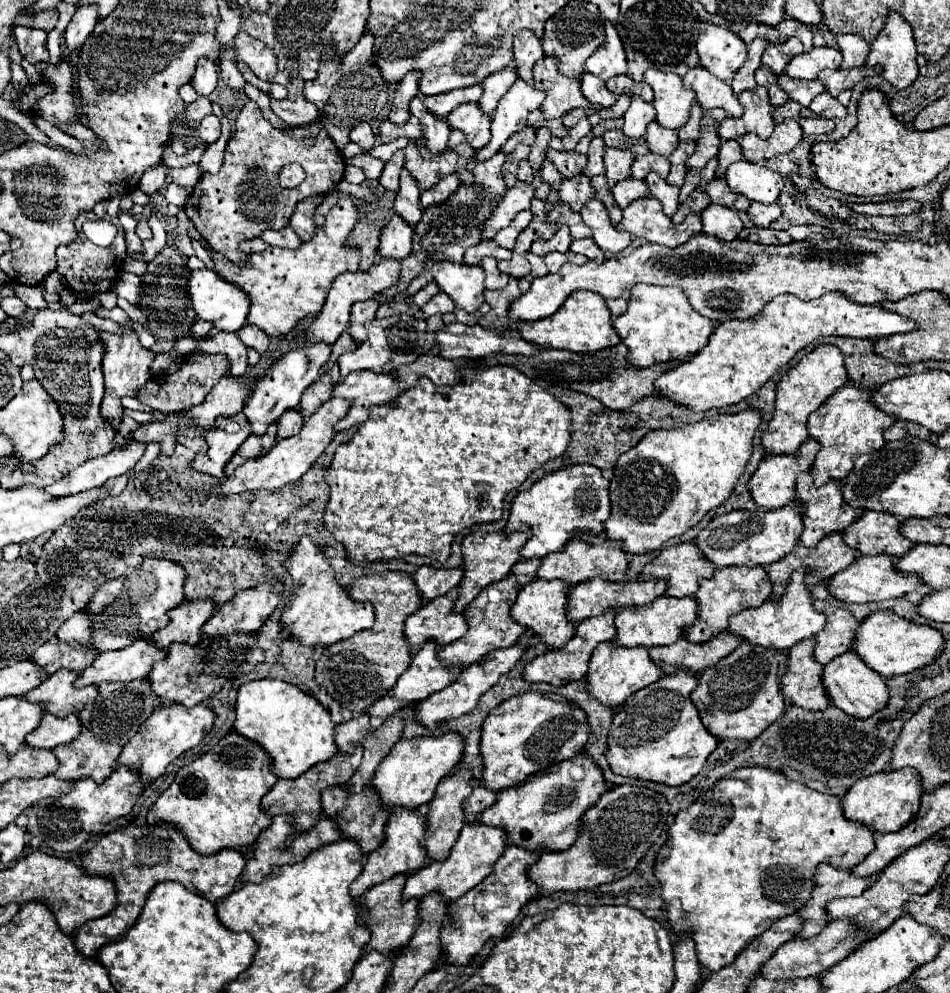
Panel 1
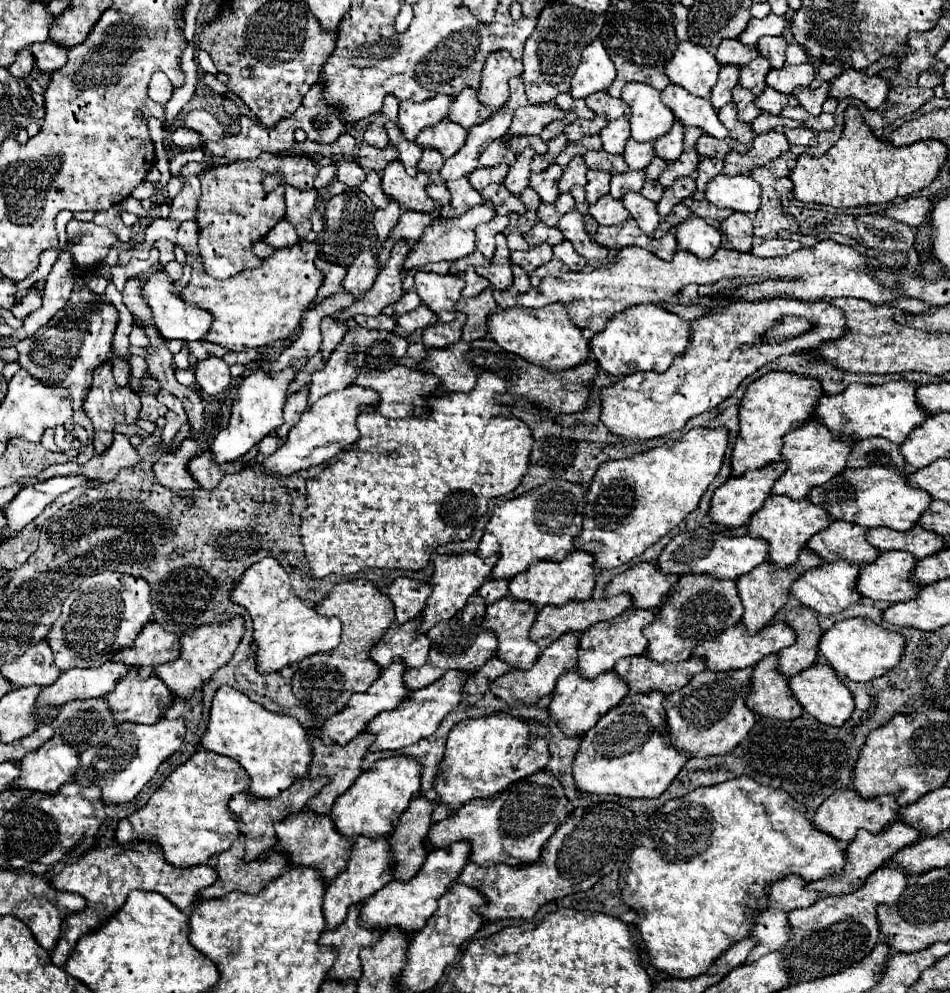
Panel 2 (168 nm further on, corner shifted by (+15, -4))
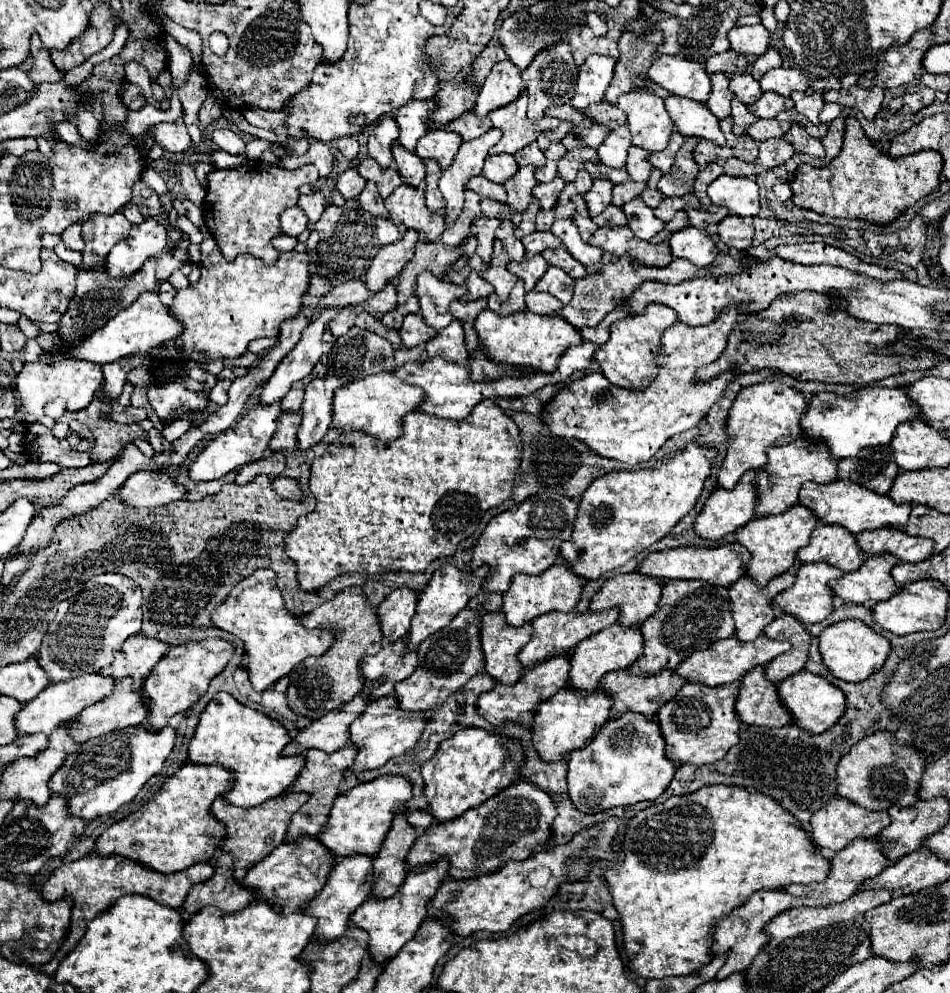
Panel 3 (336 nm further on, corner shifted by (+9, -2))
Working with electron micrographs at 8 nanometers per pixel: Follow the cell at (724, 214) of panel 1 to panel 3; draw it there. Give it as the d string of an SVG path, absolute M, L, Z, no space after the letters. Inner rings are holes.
M692 225L676 231L668 243L672 247L674 257L684 257L698 267L712 265L718 257L718 249L712 237L702 229L694 229Z

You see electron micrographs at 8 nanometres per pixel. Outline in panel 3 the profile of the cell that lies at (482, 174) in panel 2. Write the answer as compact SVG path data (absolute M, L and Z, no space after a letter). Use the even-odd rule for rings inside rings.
M482 175L472 177L466 187L472 189L472 191L476 191L480 197L488 197L488 199L496 199L496 201L506 203L504 185L494 185L494 181L486 181L486 177L482 177Z

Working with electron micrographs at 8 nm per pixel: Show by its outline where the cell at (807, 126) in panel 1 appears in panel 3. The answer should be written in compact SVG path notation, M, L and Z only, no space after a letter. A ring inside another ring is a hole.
M792 123L790 131L784 135L800 153L808 153L808 155L816 155L816 157L824 157L824 147L820 143L820 139L810 137L798 123Z

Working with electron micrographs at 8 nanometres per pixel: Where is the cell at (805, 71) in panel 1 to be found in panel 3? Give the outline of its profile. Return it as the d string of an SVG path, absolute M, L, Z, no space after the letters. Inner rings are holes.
M778 67L778 69L770 69L760 79L760 87L764 91L776 91L784 97L790 97L792 91L806 91L810 87L810 79L800 69Z

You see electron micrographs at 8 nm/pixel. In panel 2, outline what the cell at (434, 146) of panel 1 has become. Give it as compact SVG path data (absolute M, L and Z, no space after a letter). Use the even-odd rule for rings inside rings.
M392 121L386 123L386 133L388 133L388 141L400 153L400 163L406 167L408 175L416 175L418 173L416 167L422 157L422 147L416 147L416 143L404 143L404 139L400 139L400 131L396 131L396 125Z

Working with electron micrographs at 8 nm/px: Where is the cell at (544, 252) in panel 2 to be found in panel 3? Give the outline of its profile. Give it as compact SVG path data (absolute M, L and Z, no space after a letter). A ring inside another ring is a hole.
M534 255L526 261L510 261L508 269L526 283L526 291L532 291L536 281L546 273L548 265L546 265L546 259L542 255Z

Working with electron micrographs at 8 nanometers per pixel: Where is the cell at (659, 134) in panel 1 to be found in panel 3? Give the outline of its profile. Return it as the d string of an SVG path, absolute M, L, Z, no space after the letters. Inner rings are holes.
M634 145L628 149L626 171L630 173L632 181L648 181L650 171L652 171L652 165L650 165L648 157L650 157L650 153L644 151L644 149L638 149Z

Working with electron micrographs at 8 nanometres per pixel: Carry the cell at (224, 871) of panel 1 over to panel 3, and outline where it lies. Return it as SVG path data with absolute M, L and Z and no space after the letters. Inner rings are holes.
M90 853L78 861L72 861L68 865L62 865L60 869L56 869L50 879L44 883L42 887L42 897L46 901L54 901L54 899L62 899L64 895L72 897L74 899L74 907L72 907L72 923L70 923L70 933L66 937L66 941L62 943L62 947L58 949L58 953L52 957L52 961L48 961L46 965L42 965L40 969L46 971L48 975L54 975L56 973L56 967L60 965L60 961L78 945L78 941L82 939L84 935L84 929L86 929L86 923L92 921L94 917L98 917L100 913L104 913L118 897L130 893L138 893L138 895L146 895L146 897L152 897L172 909L180 909L190 887L192 885L198 885L202 881L208 881L210 877L214 875L214 869L210 863L198 863L198 865L192 865L184 871L176 871L176 873L170 873L170 875L164 875L160 871L154 871L138 861L132 861L128 857L122 857L122 855L108 855L108 857L102 857L98 853Z

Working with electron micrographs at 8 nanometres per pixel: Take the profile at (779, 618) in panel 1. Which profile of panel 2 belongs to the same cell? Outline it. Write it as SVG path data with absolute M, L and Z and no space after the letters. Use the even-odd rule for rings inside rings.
M778 621L778 623L770 623L766 625L760 633L756 635L750 635L746 631L746 627L742 623L738 623L736 627L728 627L726 631L722 631L714 641L706 641L702 643L700 647L696 647L692 651L692 657L702 657L706 661L706 669L712 671L712 673L718 673L718 671L732 671L732 669L744 669L744 667L752 667L756 665L762 657L770 655L770 653L778 653L782 651L784 647L792 645L796 639L794 639L794 631Z

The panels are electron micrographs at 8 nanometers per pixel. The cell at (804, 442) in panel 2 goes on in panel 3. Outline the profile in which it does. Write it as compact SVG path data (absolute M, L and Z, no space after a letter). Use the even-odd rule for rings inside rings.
M802 435L800 439L780 445L780 447L770 447L768 449L768 465L758 473L758 503L756 503L756 515L754 517L764 517L768 513L782 513L788 507L798 503L798 491L806 481L816 481L816 483L830 483L838 475L838 459L832 457L830 449L826 449L822 443ZM774 477L774 485L768 487L768 479Z

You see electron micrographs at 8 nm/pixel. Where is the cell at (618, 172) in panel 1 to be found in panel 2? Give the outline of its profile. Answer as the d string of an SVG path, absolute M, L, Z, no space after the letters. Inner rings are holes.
M588 171L588 185L586 185L586 201L590 205L594 205L600 197L608 195L608 187L610 187L610 177L604 171Z

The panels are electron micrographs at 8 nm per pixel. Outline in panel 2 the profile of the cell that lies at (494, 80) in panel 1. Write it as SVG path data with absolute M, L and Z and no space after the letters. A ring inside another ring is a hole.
M470 87L464 89L462 93L458 93L448 109L446 115L448 121L462 125L464 129L470 129L474 125L478 125L482 121L482 107L476 99L476 91L472 91Z

